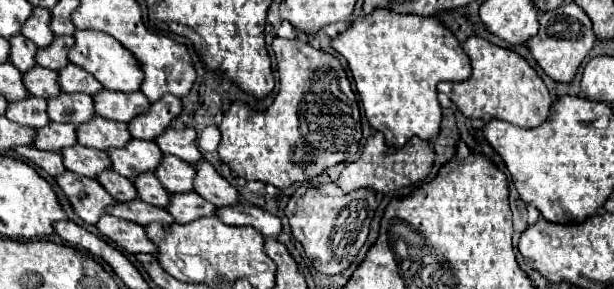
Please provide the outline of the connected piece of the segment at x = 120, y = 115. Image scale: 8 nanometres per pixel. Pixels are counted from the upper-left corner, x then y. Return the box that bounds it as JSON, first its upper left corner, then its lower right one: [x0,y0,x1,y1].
[93,89,149,121]

